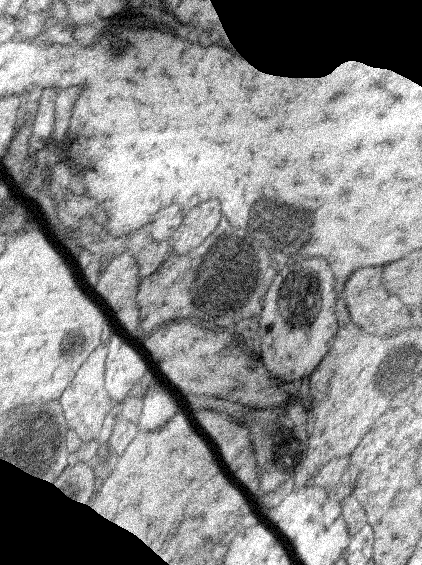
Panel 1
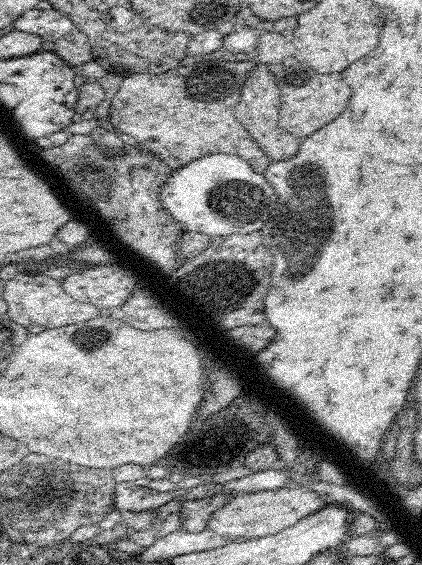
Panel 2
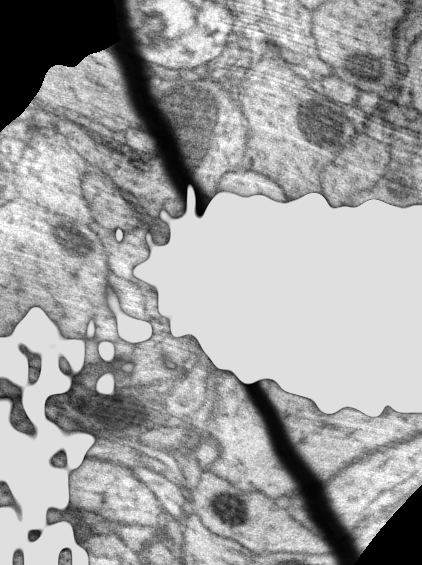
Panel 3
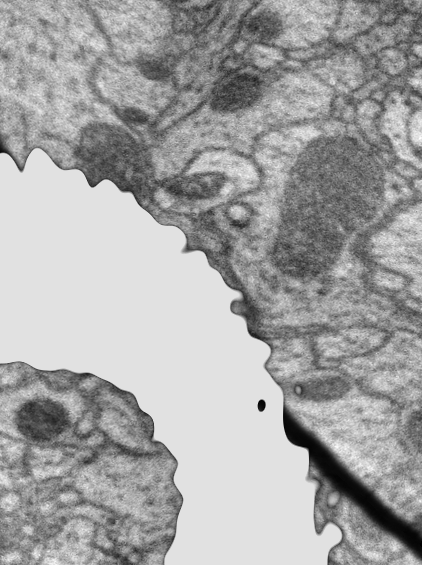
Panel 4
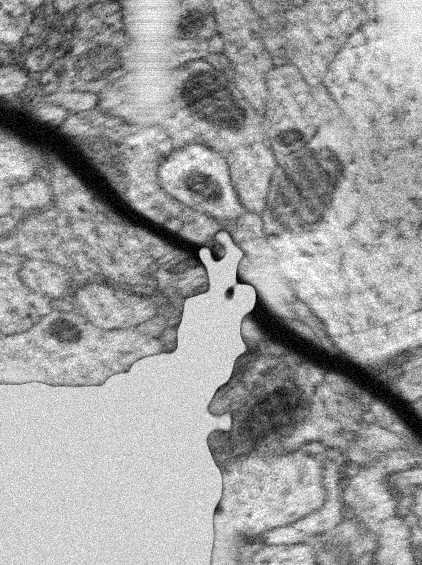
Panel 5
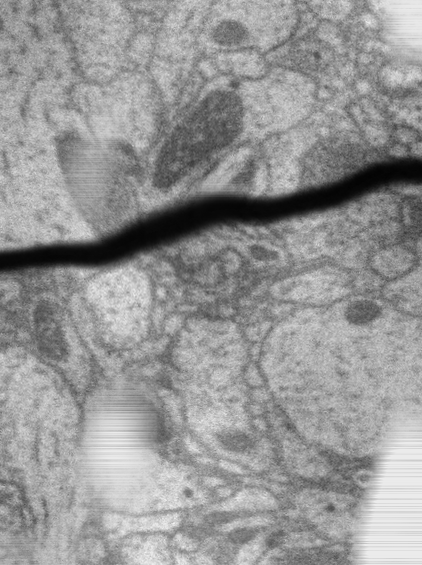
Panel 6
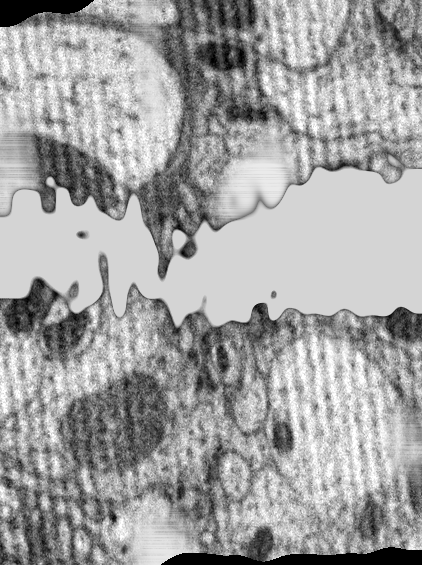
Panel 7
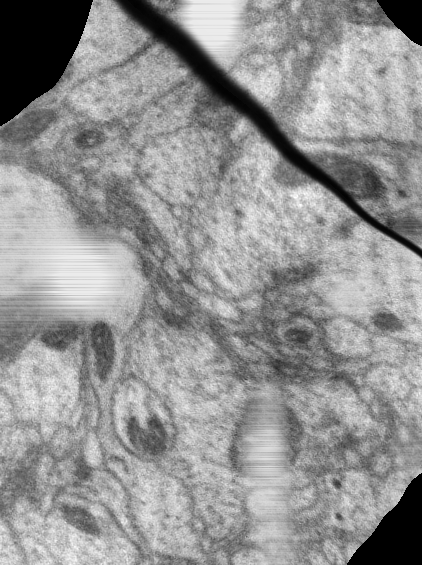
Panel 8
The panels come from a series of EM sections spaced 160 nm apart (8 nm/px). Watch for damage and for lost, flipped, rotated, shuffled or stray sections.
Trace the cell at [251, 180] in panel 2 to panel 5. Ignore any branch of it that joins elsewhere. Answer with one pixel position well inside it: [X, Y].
[204, 178]

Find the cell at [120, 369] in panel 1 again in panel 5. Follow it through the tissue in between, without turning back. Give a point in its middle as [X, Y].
[51, 281]

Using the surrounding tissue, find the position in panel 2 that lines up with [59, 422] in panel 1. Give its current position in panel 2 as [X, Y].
[18, 324]

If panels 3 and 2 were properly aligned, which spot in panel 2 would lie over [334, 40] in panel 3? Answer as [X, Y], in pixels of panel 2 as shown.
[156, 20]

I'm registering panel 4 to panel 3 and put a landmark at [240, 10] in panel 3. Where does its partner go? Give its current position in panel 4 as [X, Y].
[384, 70]

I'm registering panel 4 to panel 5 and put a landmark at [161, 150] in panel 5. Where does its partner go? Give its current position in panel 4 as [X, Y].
[272, 150]

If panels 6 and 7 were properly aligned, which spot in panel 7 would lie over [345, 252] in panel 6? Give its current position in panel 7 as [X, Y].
[226, 421]

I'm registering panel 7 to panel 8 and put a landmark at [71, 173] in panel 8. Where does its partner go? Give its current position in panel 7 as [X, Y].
[181, 116]

